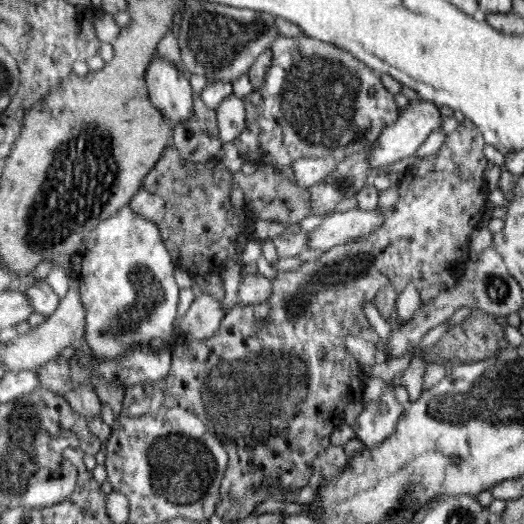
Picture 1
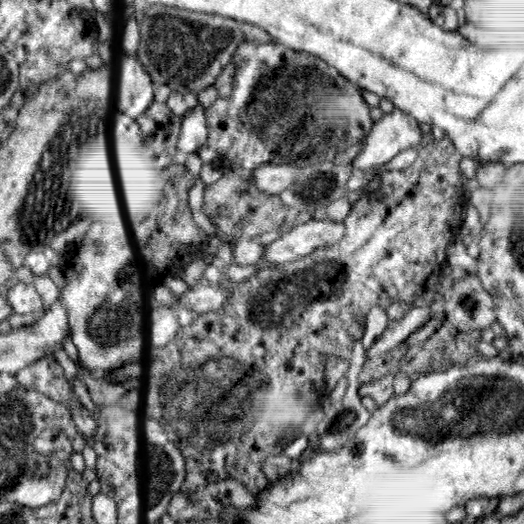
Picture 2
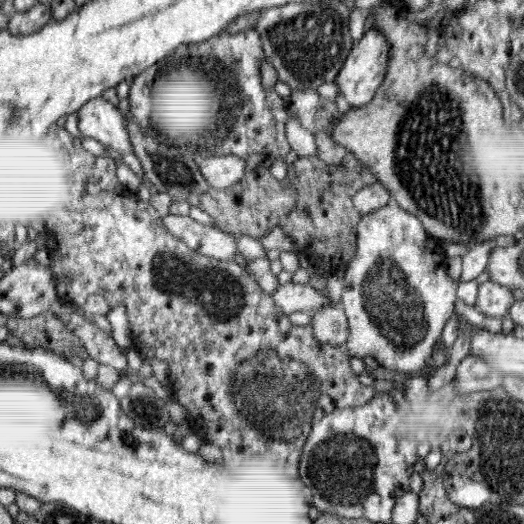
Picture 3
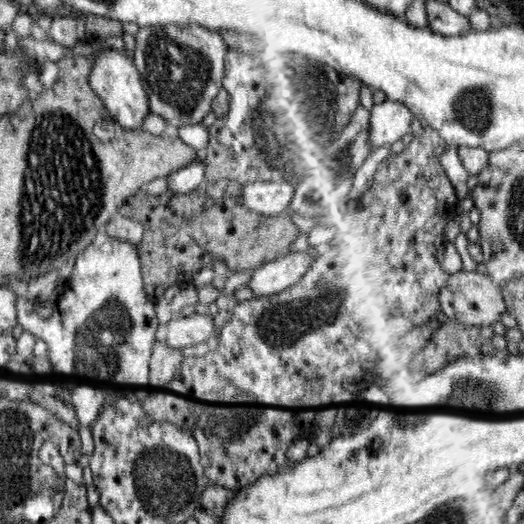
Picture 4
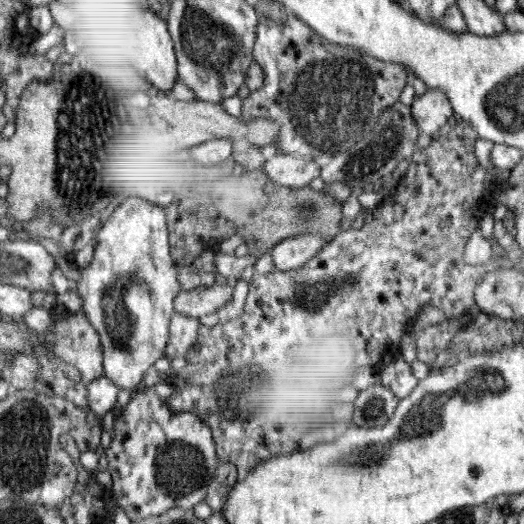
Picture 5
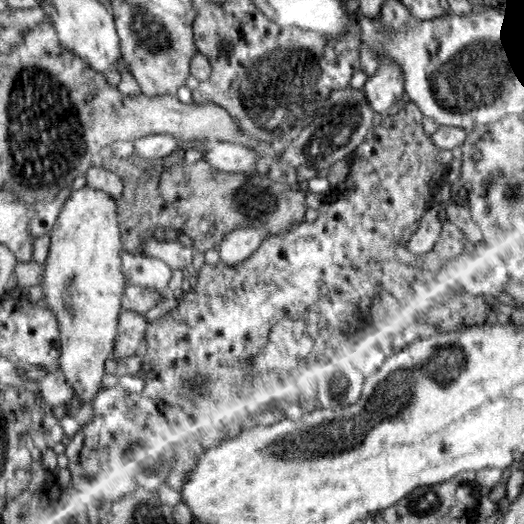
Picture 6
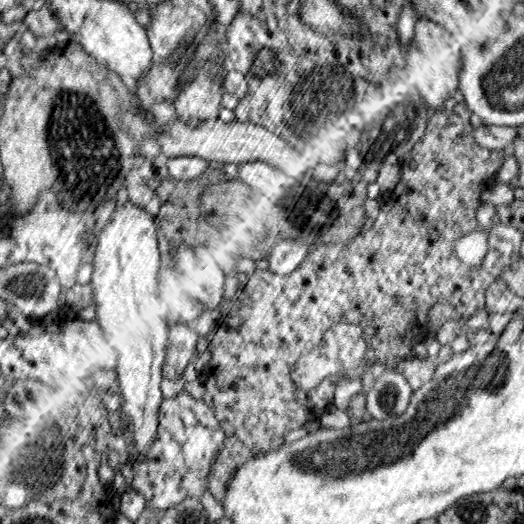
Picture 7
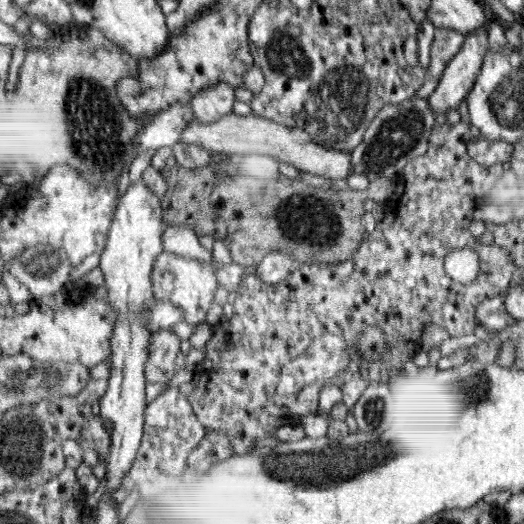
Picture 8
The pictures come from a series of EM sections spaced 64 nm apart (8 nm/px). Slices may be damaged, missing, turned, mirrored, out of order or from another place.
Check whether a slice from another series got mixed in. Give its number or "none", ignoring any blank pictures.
none

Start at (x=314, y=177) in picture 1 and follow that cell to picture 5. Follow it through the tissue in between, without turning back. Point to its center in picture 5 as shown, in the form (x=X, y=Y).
(x=295, y=172)

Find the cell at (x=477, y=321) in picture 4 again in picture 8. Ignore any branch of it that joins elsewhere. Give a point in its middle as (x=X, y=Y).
(x=523, y=303)

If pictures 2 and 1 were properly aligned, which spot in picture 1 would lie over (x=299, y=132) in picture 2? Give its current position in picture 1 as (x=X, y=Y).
(x=328, y=123)

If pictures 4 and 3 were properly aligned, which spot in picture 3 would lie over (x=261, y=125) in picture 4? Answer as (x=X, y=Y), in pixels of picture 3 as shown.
(x=230, y=100)

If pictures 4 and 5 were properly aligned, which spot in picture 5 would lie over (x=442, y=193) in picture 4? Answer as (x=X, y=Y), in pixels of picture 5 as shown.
(x=476, y=189)

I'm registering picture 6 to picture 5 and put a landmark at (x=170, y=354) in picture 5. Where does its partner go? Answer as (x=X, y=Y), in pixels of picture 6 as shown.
(x=126, y=346)

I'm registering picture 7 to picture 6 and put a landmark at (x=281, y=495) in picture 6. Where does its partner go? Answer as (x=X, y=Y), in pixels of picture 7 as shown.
(x=332, y=506)

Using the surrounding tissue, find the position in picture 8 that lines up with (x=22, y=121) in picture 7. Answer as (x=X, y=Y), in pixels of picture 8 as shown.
(x=36, y=102)

